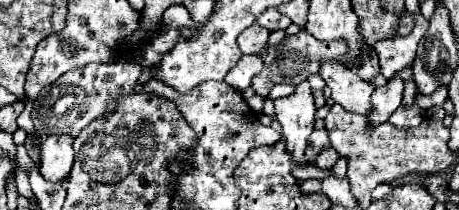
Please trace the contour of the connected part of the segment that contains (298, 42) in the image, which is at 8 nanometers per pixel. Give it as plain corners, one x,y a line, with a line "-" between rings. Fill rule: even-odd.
306,31
298,33
298,35
286,35
280,45
268,45
268,51
262,55
264,59
264,69
260,71
260,75
256,75
252,79
252,89
260,95
260,97
268,97
270,89
276,84
298,85
302,81
306,81
306,77
310,73
318,73
320,71
320,61
322,59
336,59
340,63
344,63
344,41
318,41
314,37
308,37

